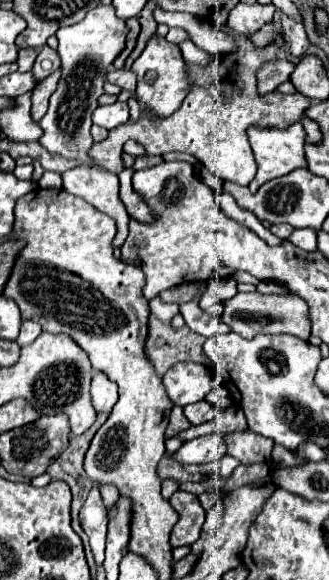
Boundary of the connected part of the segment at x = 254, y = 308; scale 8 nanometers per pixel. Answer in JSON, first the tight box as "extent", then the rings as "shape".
{"extent":[222,292,310,340],"shape":[[[258,292],[236,294],[232,300],[226,302],[222,320],[232,328],[232,332],[236,332],[248,340],[258,334],[292,334],[302,340],[308,340],[308,336],[310,336],[308,304],[290,292],[272,294],[272,296],[264,296]]]}

